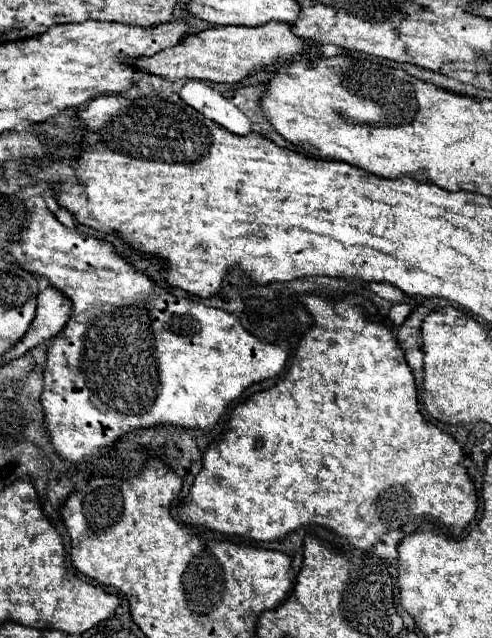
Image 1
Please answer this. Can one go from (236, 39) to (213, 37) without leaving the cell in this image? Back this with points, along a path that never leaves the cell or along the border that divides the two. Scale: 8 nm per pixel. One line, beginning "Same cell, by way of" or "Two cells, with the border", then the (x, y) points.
Same cell, by way of (229, 35)

